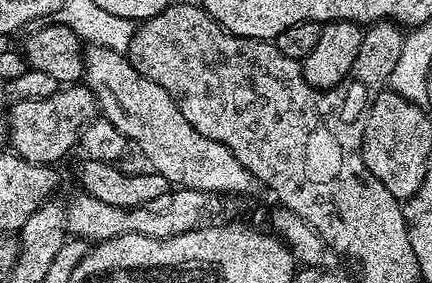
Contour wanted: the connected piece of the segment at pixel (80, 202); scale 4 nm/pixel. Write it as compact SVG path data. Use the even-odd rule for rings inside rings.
M177 187L167 195L160 195L143 207L120 207L107 205L104 201L95 201L95 197L77 193L73 200L68 200L65 208L65 221L70 236L87 239L94 244L104 239L114 239L127 233L139 233L143 237L170 239L216 220L224 209L226 200L215 191L196 191L190 187Z

